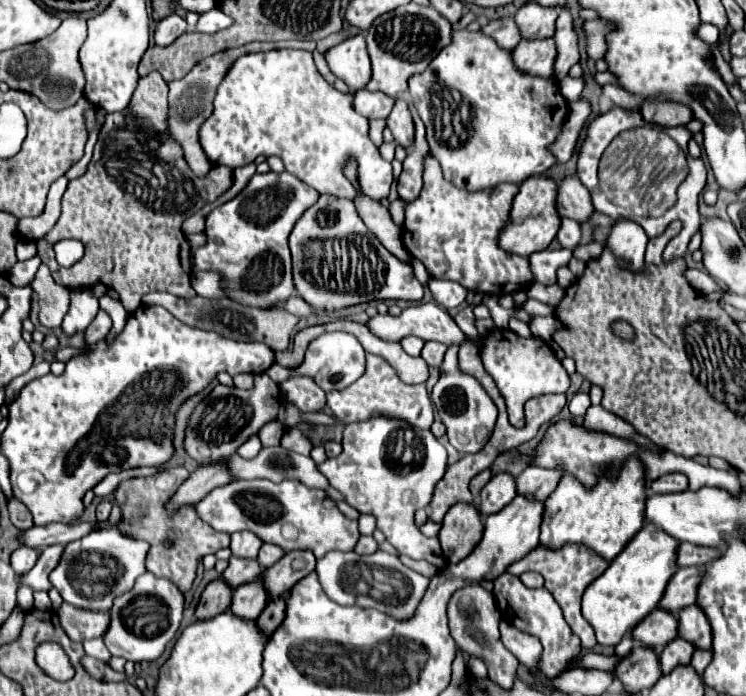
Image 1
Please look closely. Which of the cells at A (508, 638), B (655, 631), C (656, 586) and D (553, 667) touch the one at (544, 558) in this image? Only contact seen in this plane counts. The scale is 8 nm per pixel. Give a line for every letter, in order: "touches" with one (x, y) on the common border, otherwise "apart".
A: apart
B: apart
C: touches (581, 602)
D: touches (564, 617)

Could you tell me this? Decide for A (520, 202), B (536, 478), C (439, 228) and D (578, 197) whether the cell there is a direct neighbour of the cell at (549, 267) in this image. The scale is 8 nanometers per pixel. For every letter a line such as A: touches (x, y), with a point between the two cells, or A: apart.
A: touches (537, 251)
B: apart
C: touches (529, 270)
D: apart

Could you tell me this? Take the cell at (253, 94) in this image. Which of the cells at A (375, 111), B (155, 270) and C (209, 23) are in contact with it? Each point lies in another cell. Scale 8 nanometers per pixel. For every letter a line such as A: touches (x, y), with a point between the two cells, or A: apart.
A: touches (355, 110)
B: touches (223, 165)
C: apart

